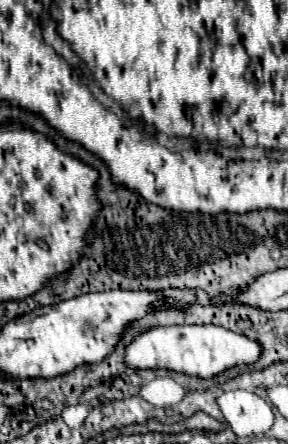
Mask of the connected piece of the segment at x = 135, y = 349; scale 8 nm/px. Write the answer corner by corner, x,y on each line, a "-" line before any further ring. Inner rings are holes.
184,325
184,327
154,327
140,333
126,347
126,365
132,369
170,369
202,379
212,379
218,373
236,365
250,365
260,357
260,343
216,325

